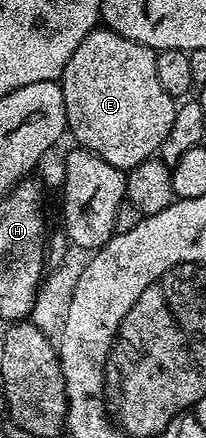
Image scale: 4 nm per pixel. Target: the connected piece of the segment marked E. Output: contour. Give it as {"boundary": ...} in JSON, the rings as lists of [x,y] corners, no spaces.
{"boundary":[[[99,25],[88,33],[88,37],[84,37],[84,41],[80,41],[80,45],[76,45],[76,53],[68,57],[60,82],[66,126],[69,134],[74,134],[73,142],[77,146],[96,153],[108,161],[108,165],[123,169],[140,165],[140,161],[161,152],[164,137],[168,137],[168,129],[172,129],[176,99],[164,93],[160,77],[156,77],[156,52],[153,47],[140,45],[105,25]]]}

